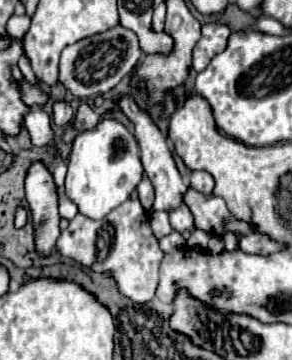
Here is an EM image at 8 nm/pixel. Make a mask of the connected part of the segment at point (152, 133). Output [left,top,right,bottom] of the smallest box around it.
[118,96,188,211]

